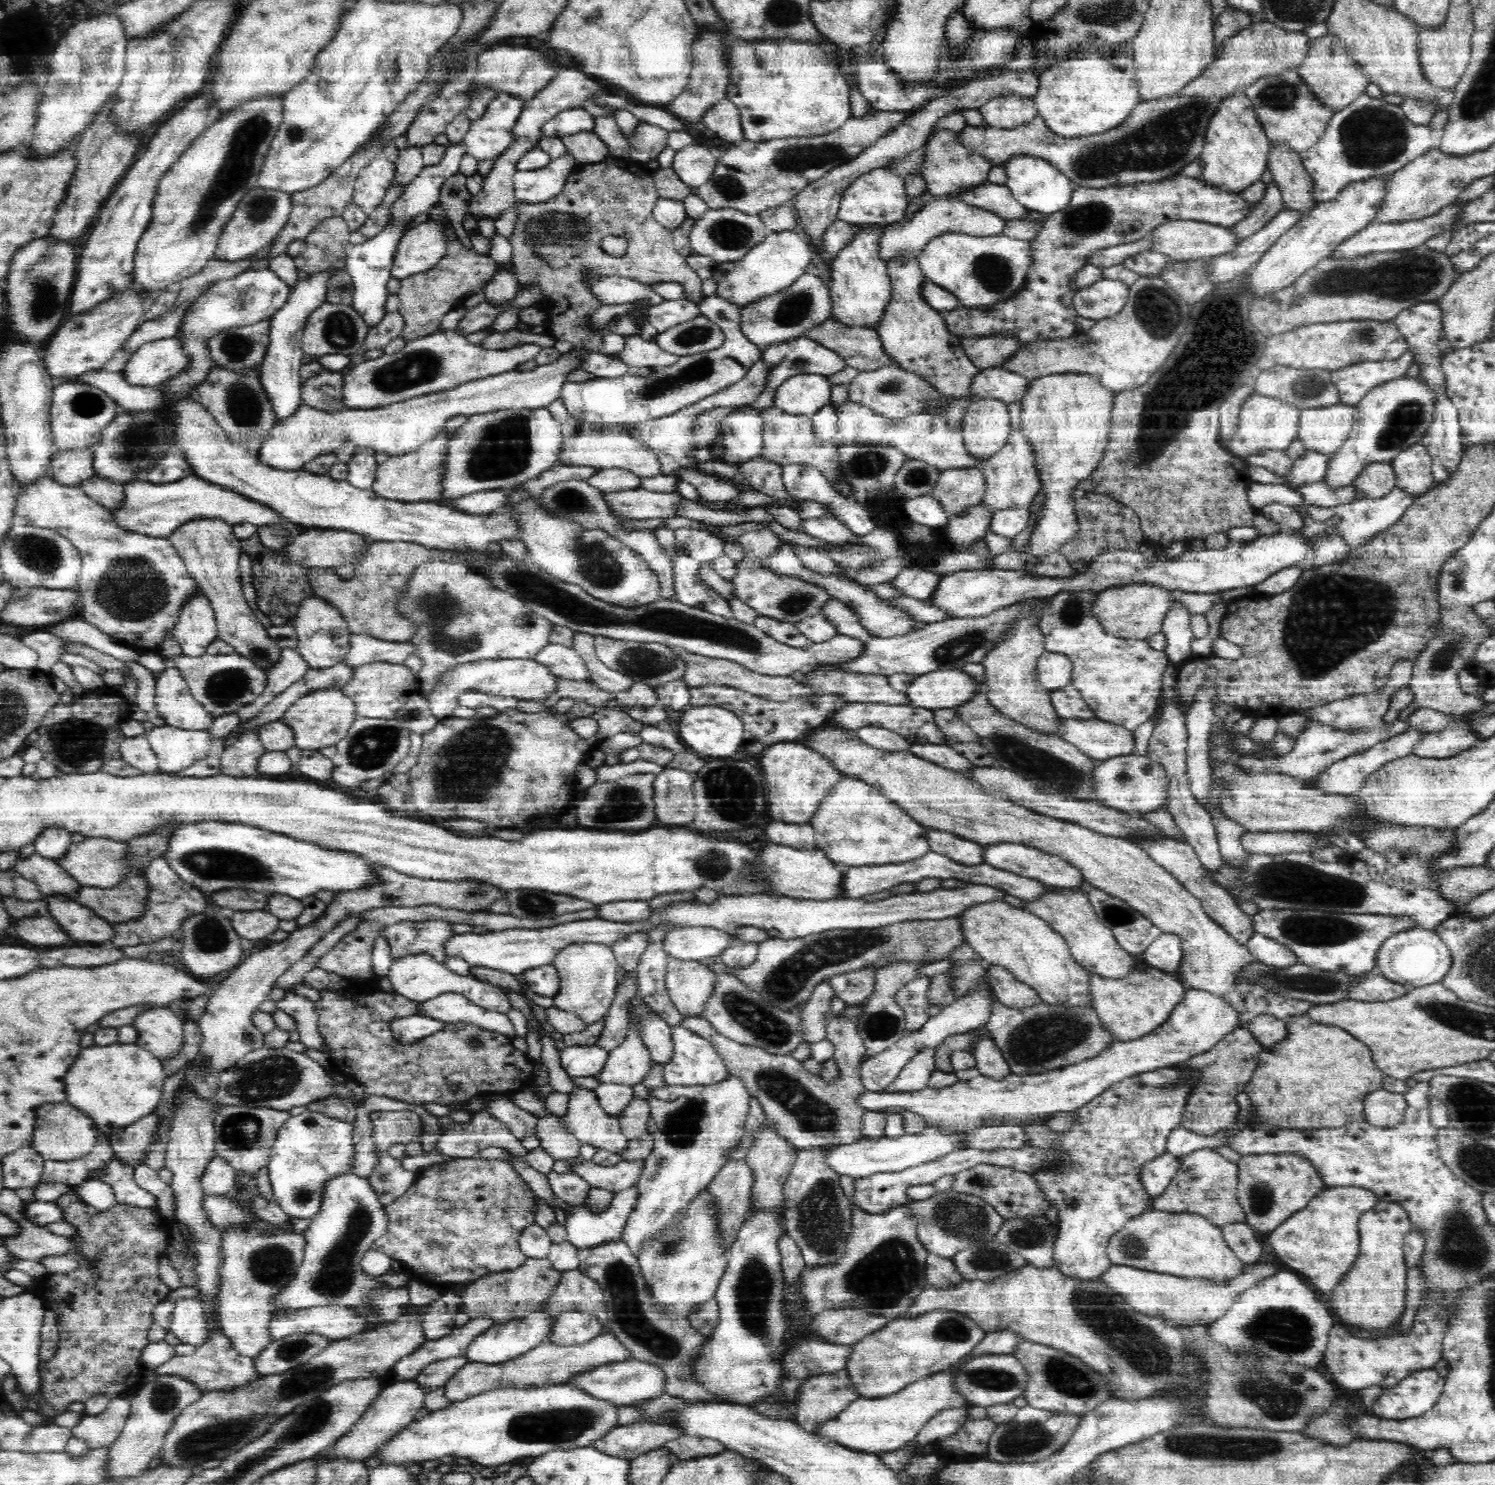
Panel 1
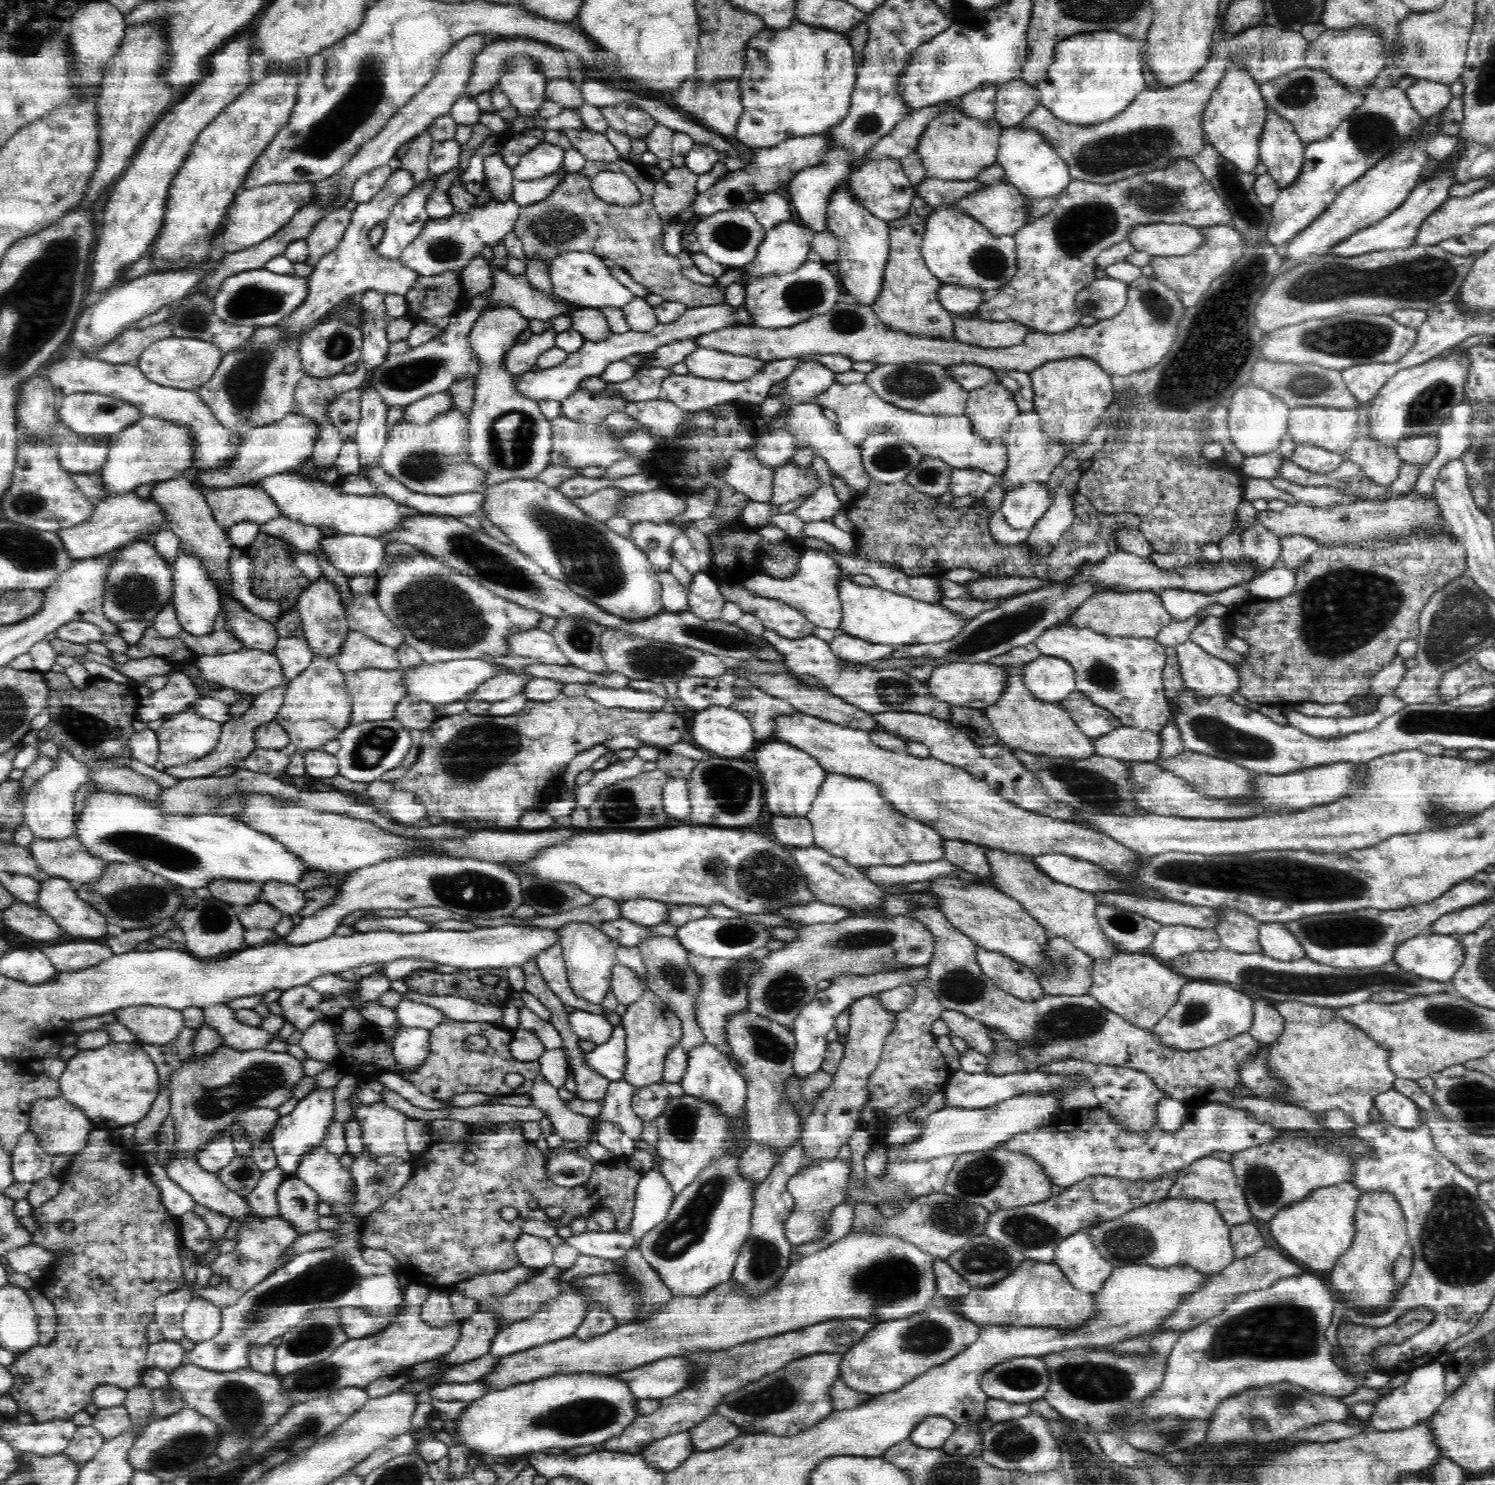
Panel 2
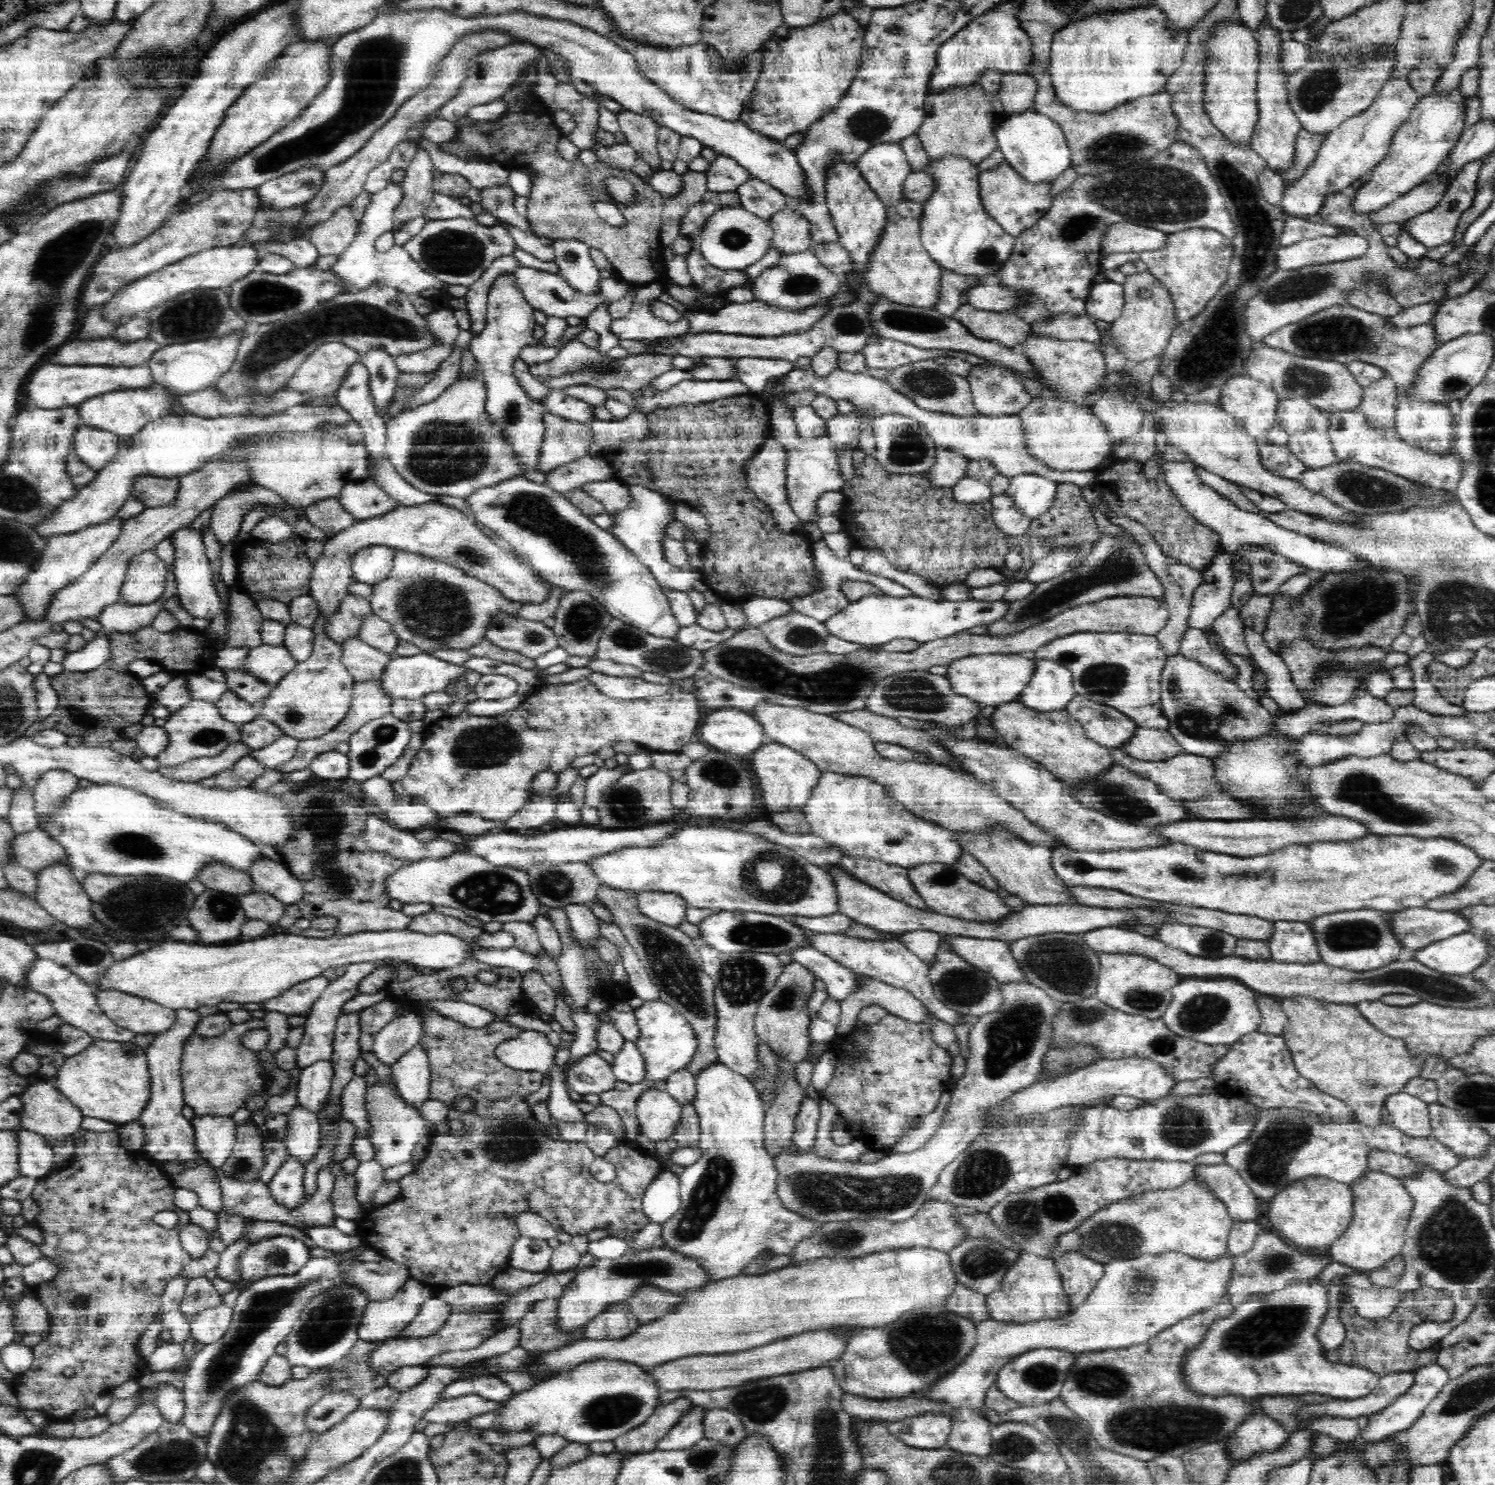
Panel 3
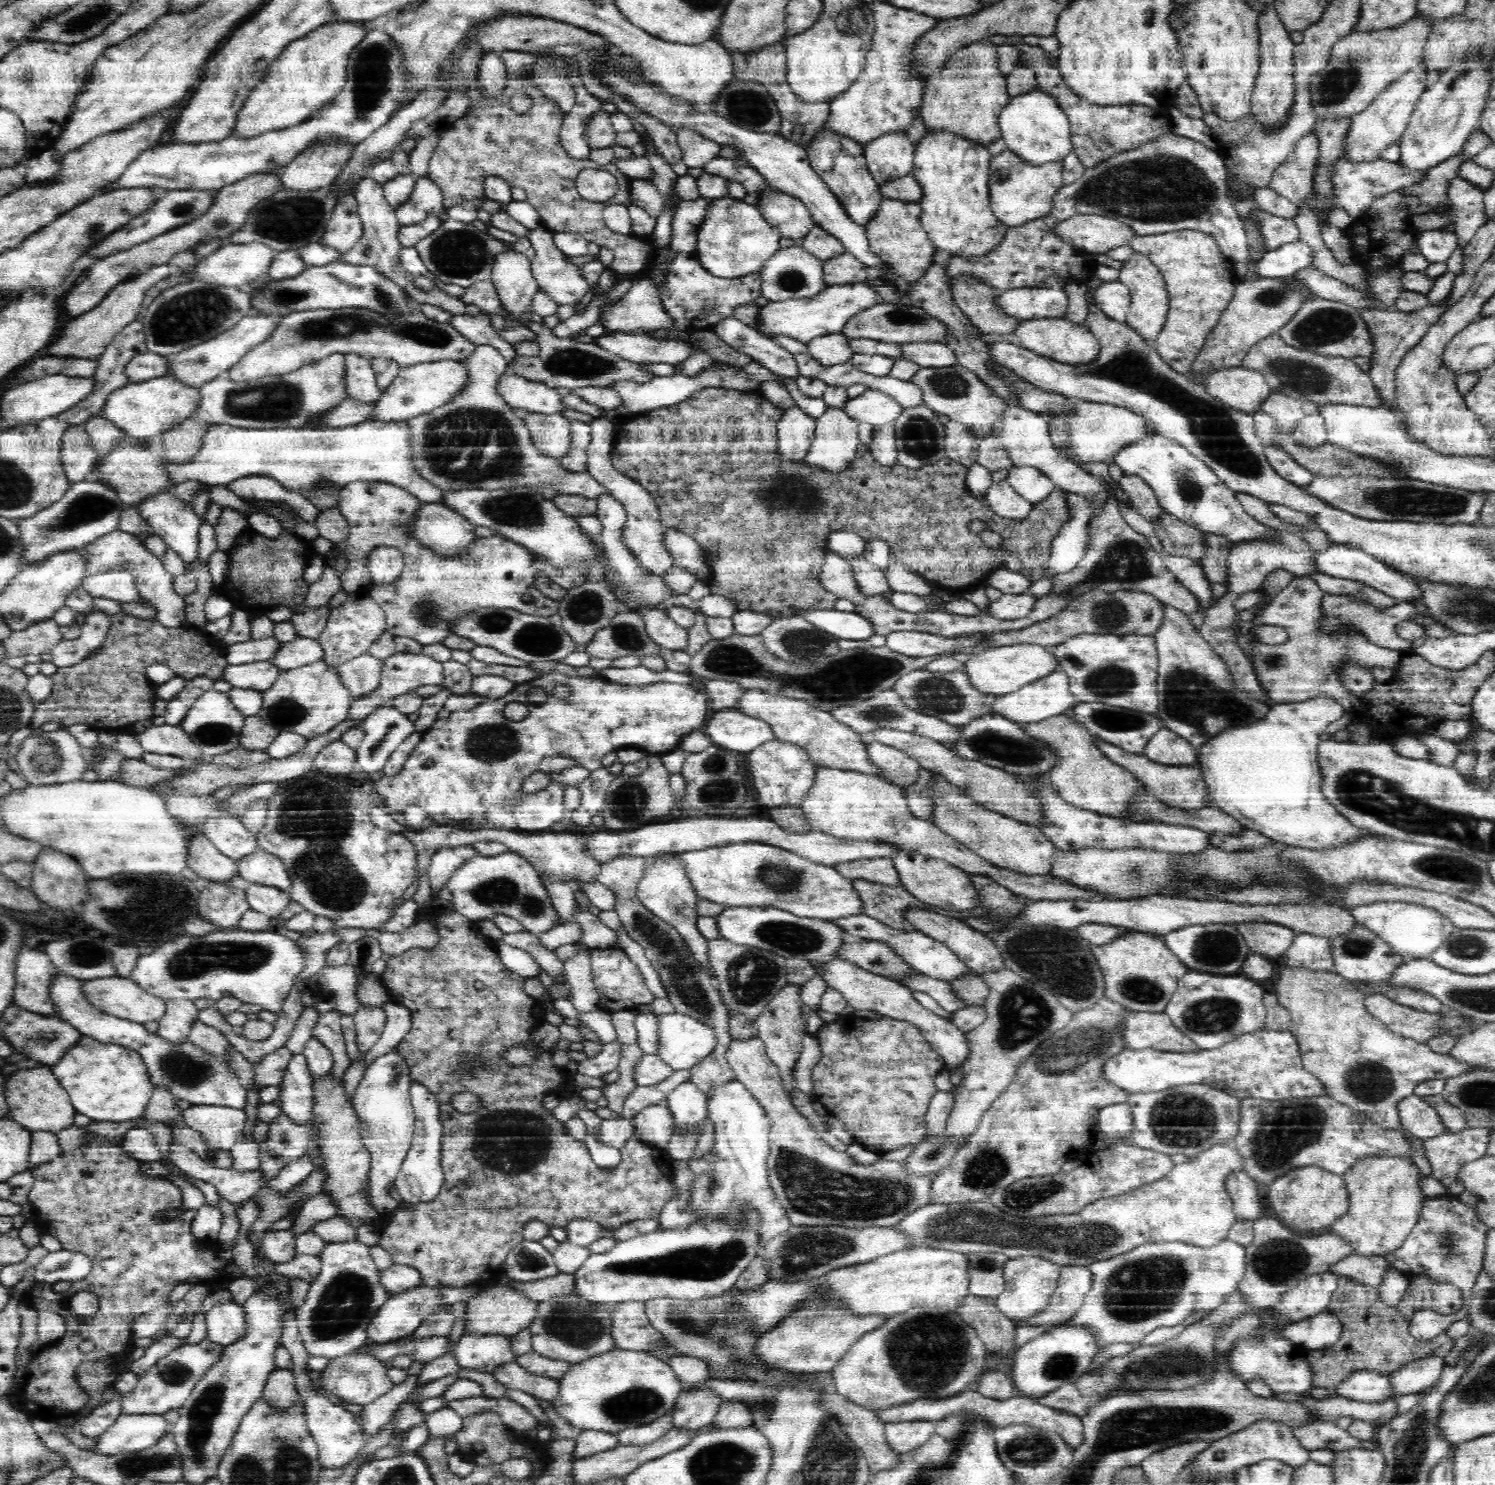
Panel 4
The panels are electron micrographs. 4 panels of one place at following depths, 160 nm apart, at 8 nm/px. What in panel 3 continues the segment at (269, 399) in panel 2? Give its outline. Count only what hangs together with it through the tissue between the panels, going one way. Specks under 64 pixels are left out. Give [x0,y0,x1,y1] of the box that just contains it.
[213,282,440,398]

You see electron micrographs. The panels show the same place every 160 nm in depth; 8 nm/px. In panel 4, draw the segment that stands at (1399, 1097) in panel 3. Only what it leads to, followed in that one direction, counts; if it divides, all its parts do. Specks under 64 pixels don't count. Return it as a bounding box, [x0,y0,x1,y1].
[1398,1096,1448,1139]

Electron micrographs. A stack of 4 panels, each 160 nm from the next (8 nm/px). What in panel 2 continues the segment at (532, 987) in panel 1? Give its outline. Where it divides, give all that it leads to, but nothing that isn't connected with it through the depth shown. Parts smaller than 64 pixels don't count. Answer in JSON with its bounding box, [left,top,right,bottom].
[537,942,623,1026]

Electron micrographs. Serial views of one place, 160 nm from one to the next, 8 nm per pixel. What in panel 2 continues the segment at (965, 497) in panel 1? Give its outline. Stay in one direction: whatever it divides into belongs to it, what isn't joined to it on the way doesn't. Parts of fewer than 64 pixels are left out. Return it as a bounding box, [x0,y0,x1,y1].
[949,468,998,500]

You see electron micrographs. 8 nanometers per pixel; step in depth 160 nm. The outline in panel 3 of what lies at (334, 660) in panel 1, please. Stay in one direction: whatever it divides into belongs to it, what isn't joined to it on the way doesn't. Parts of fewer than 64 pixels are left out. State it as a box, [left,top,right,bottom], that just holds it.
[309,502,549,618]

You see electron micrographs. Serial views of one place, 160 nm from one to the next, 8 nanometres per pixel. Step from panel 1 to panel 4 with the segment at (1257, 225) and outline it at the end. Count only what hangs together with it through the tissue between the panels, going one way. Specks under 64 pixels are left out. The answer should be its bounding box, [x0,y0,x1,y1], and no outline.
[1127,229,1238,373]

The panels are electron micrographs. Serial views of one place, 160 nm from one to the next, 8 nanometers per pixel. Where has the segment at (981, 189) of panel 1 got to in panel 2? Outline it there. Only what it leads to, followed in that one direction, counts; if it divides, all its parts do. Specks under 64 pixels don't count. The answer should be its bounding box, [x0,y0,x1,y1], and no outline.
[915,178,983,207]

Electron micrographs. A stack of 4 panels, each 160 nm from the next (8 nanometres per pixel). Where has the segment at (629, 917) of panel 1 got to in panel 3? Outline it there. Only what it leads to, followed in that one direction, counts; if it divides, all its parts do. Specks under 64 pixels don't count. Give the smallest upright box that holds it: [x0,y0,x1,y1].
[637,892,686,927]

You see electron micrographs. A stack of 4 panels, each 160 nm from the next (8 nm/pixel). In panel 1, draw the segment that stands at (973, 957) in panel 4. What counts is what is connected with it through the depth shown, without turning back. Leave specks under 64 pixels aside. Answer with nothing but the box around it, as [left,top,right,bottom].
[987,964,1041,1010]

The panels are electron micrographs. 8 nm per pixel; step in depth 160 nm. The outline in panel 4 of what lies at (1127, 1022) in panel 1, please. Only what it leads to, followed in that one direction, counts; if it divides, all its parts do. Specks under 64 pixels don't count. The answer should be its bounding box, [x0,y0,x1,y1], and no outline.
[1092,930,1190,1012]

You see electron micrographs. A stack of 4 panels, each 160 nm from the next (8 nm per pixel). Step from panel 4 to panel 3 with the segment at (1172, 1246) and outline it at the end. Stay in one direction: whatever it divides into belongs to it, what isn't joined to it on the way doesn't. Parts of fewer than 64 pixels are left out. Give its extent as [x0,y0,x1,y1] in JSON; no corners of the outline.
[924,1250,1233,1457]

